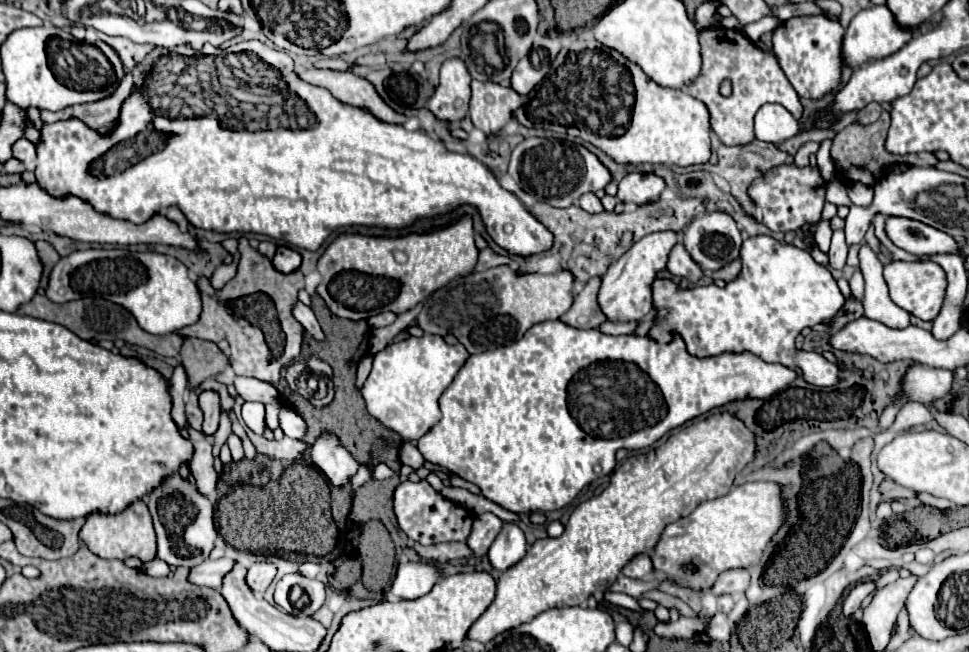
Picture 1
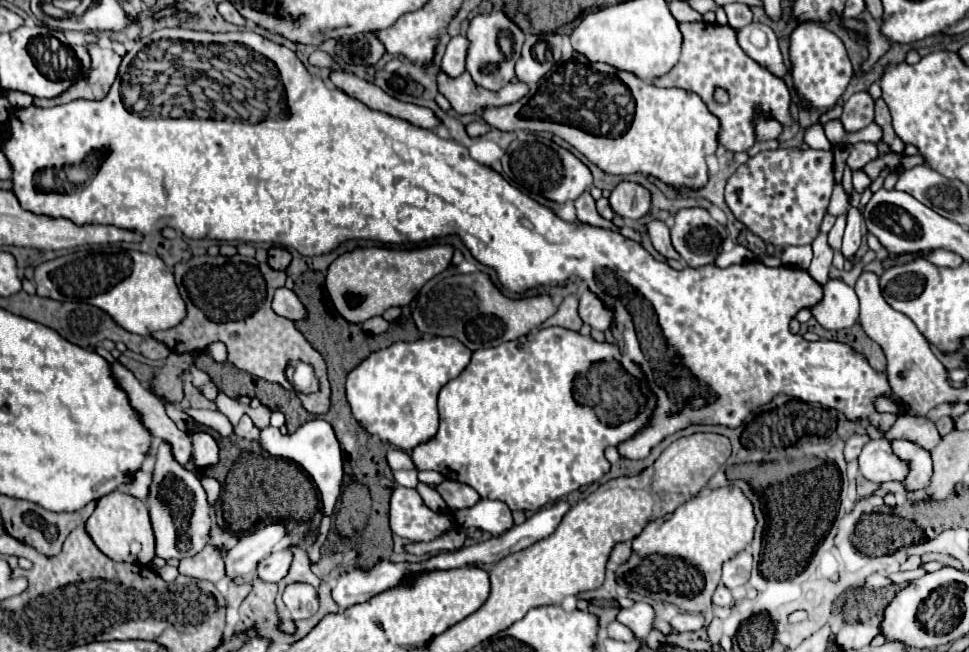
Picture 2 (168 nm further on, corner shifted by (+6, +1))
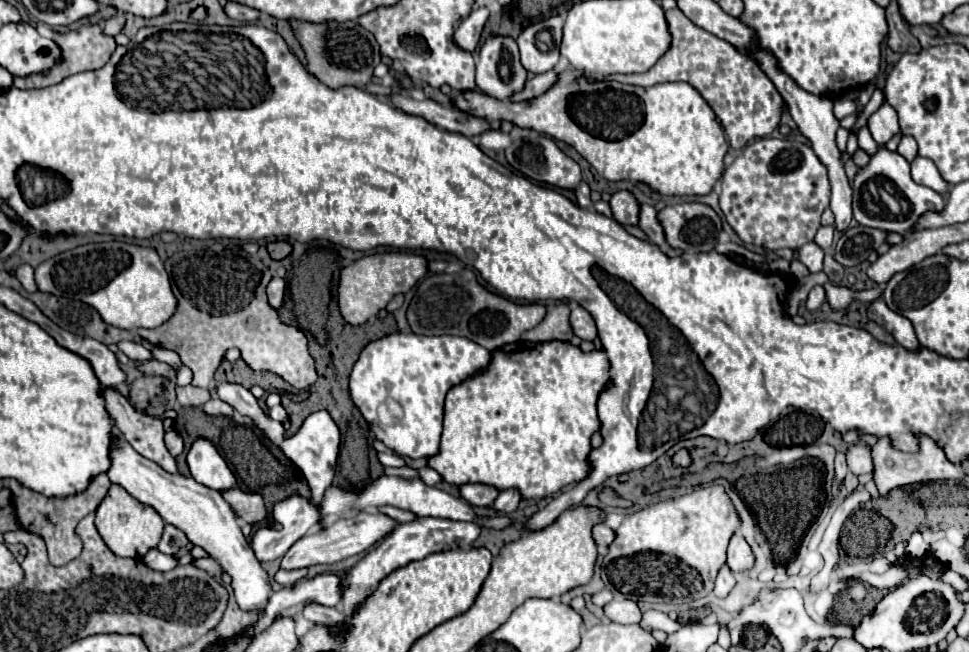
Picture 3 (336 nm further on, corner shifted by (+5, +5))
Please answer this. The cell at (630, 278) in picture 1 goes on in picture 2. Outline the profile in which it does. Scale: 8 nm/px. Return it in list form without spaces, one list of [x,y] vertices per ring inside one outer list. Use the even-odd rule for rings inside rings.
[[[580,287],[576,291],[578,297],[578,313],[586,325],[598,331],[608,331],[612,323],[612,313],[602,305],[602,301],[588,291],[588,287]]]

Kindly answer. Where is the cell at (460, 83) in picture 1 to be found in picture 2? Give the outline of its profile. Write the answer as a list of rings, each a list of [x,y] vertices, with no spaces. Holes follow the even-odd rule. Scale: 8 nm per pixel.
[[[456,35],[450,39],[446,53],[442,57],[442,71],[448,73],[450,77],[458,77],[460,73],[464,73],[464,65],[466,65],[466,53],[468,53],[468,39],[464,35]]]

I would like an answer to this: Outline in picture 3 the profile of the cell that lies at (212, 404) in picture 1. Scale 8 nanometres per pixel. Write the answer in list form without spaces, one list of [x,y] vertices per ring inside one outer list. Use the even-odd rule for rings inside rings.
[[[199,437],[193,443],[187,455],[187,465],[191,469],[191,477],[209,489],[223,491],[235,487],[235,475],[227,467],[219,449],[205,437]]]

